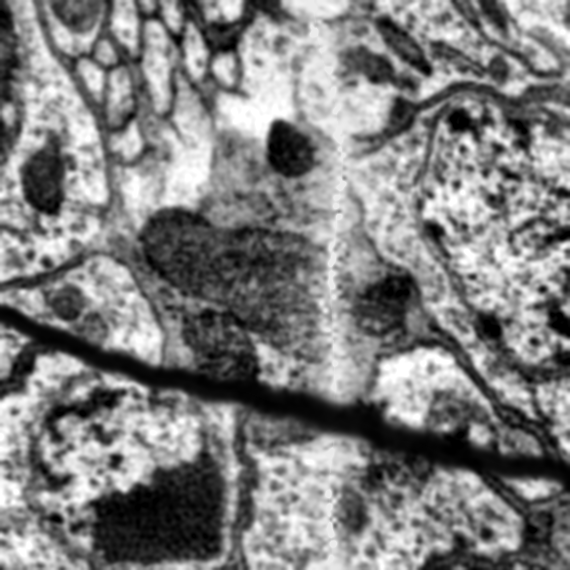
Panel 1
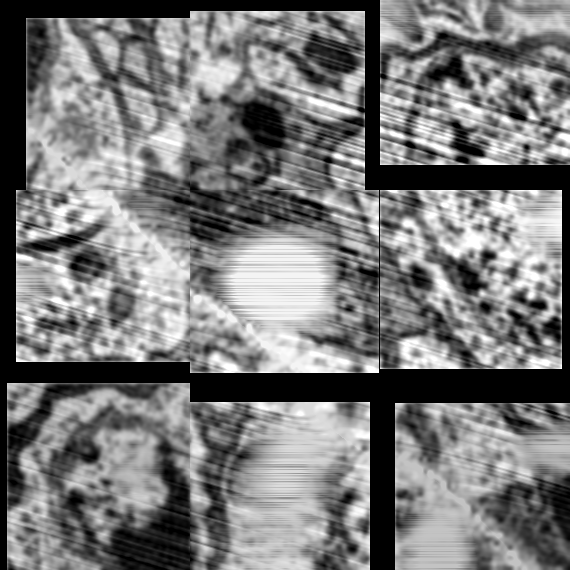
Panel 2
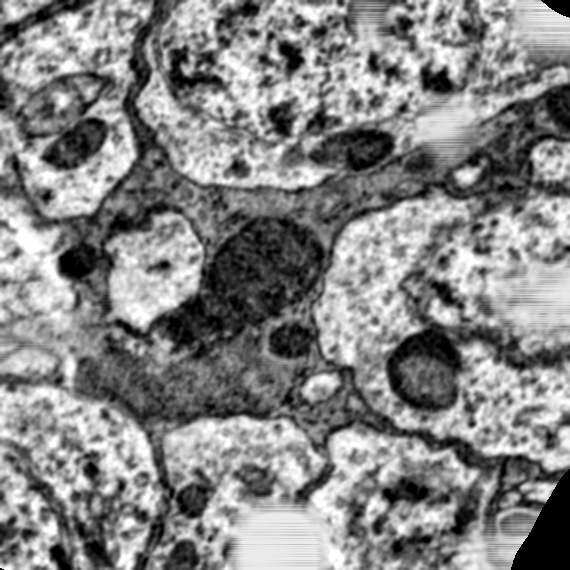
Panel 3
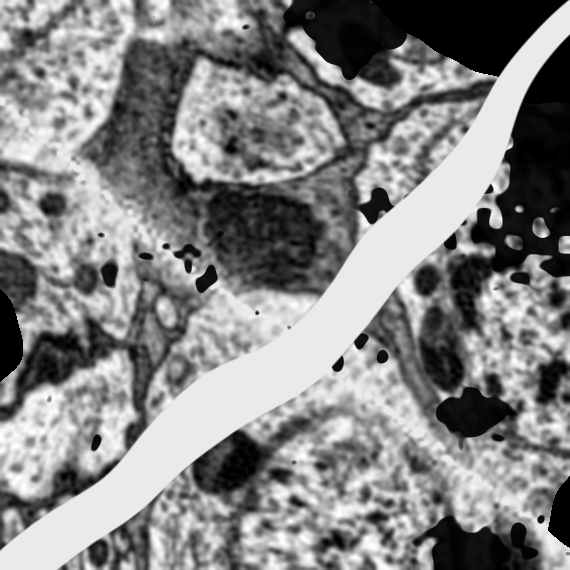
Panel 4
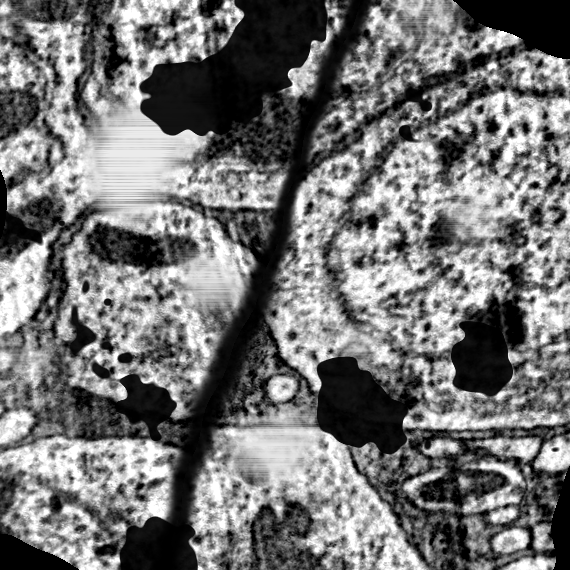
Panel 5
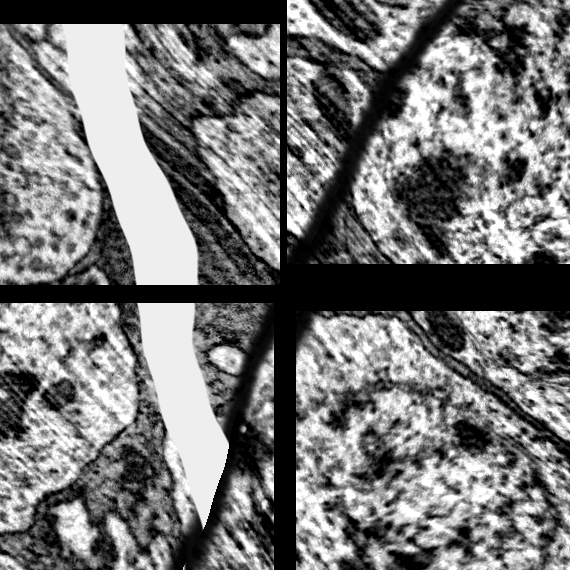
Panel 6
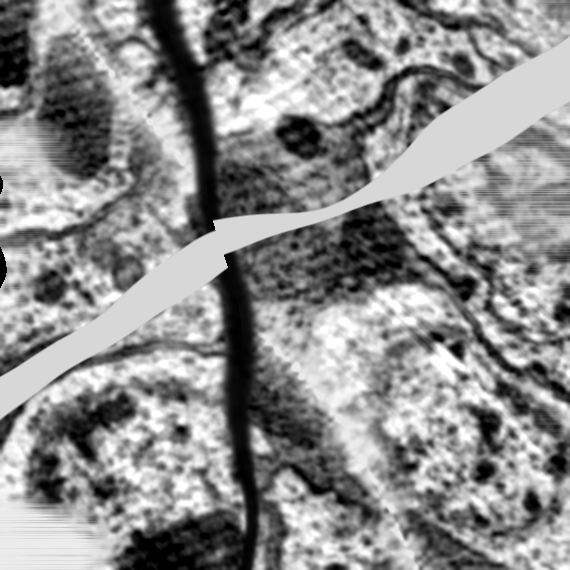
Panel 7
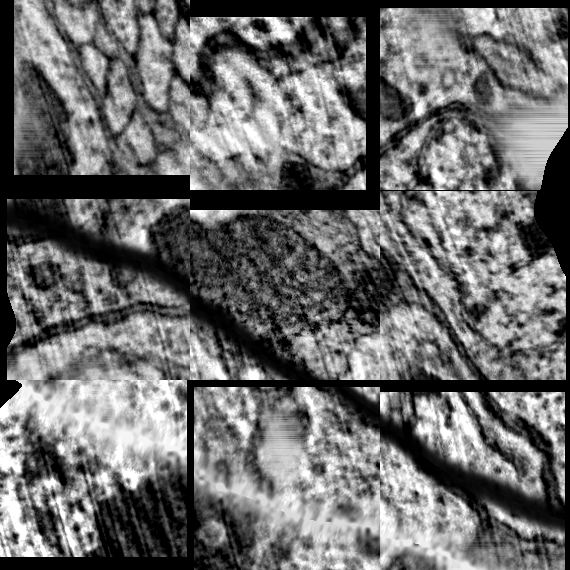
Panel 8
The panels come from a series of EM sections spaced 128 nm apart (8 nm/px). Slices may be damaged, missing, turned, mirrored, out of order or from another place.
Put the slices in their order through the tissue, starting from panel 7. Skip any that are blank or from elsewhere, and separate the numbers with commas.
7, 8, 1, 2, 3, 4, 6, 5

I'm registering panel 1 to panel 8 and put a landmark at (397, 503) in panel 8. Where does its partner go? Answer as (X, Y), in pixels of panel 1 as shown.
(406, 481)

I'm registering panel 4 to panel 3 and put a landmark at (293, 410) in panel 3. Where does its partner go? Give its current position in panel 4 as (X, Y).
(151, 293)

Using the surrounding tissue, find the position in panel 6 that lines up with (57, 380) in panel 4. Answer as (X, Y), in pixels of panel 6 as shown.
(60, 485)

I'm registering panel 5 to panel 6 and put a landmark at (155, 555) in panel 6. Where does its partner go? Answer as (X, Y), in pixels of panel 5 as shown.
(480, 458)

